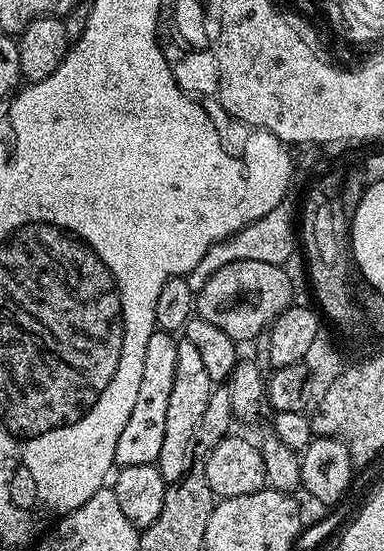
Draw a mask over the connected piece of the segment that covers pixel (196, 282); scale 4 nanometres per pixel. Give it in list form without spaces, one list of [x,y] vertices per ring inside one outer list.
[[[284,201],[276,209],[272,209],[272,213],[264,213],[264,217],[252,221],[223,243],[210,247],[208,253],[204,253],[200,265],[196,265],[196,269],[192,269],[185,278],[196,293],[204,285],[204,281],[208,281],[212,273],[216,273],[216,269],[232,261],[268,261],[286,265],[294,255],[294,243],[296,247],[296,207],[293,207],[290,201]]]

